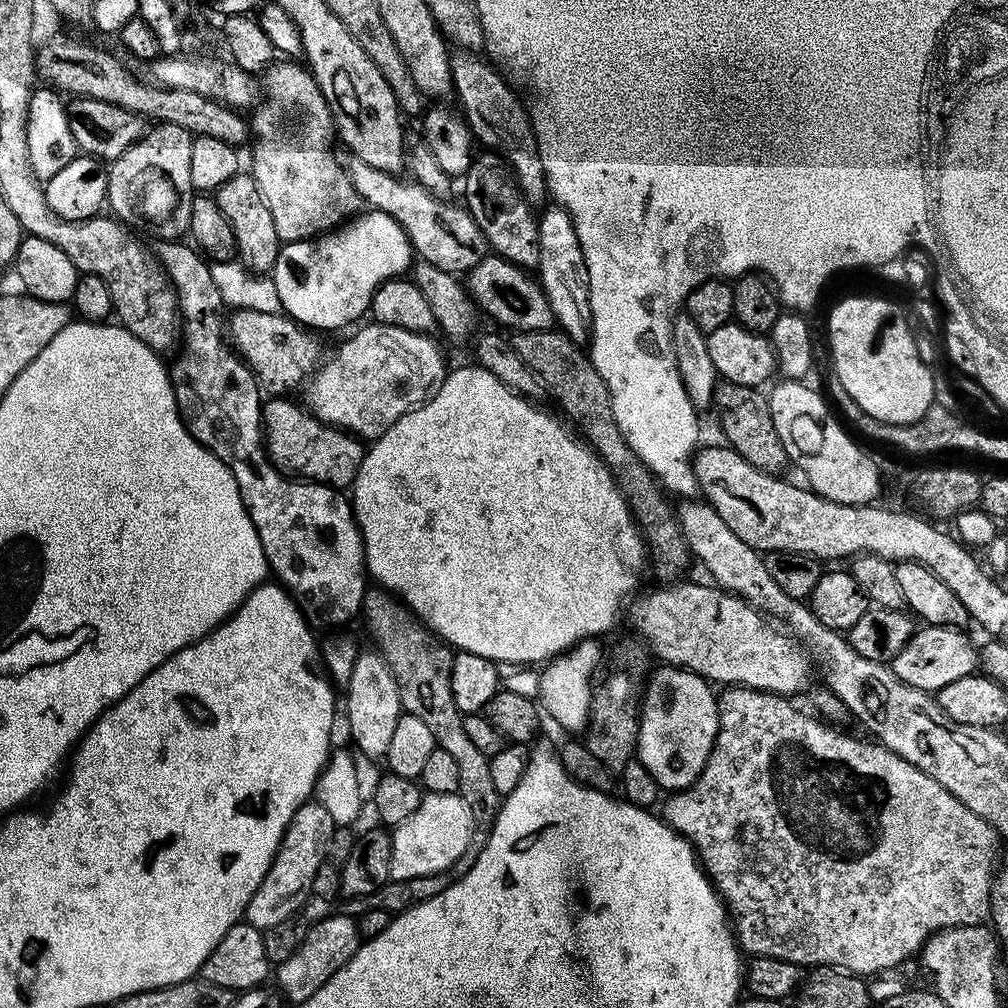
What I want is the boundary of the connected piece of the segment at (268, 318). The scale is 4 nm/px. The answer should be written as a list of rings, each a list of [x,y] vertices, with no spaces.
[[[238,308],[227,317],[226,332],[236,355],[247,364],[252,377],[269,397],[292,394],[322,363],[320,344],[312,337],[315,335],[287,314]]]

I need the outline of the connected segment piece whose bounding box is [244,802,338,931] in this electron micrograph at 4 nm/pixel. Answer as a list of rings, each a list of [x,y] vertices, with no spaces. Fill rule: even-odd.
[[[309,802],[301,806],[297,812],[292,815],[290,826],[284,832],[283,841],[280,844],[279,850],[276,852],[275,858],[272,860],[271,868],[266,874],[266,878],[259,884],[258,890],[252,896],[247,904],[245,912],[245,921],[264,931],[270,929],[271,926],[276,926],[279,922],[291,919],[297,912],[296,908],[300,907],[307,899],[311,897],[311,890],[314,882],[316,871],[327,861],[326,852],[330,842],[334,838],[334,833],[337,833],[338,827],[330,814],[317,802]]]

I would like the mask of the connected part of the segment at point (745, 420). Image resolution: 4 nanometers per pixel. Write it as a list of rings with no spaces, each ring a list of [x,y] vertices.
[[[721,383],[715,390],[714,408],[720,411],[720,428],[728,439],[725,441],[738,454],[742,454],[750,466],[776,474],[781,471],[779,468],[783,464],[789,463],[782,438],[778,438],[778,430],[774,430],[774,418],[768,409],[767,395],[759,387]]]

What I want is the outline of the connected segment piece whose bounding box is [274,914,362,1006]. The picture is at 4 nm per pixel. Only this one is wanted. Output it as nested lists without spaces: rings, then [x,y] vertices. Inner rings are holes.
[[[336,914],[318,921],[316,925],[313,923],[302,946],[298,946],[298,950],[294,950],[286,962],[275,965],[274,980],[276,976],[275,983],[283,999],[293,1000],[296,1006],[309,1000],[318,990],[322,990],[322,986],[326,986],[326,982],[330,982],[330,978],[334,978],[334,974],[338,974],[338,970],[342,970],[342,966],[346,966],[346,962],[350,962],[350,958],[354,958],[361,943],[359,923],[351,916]]]

